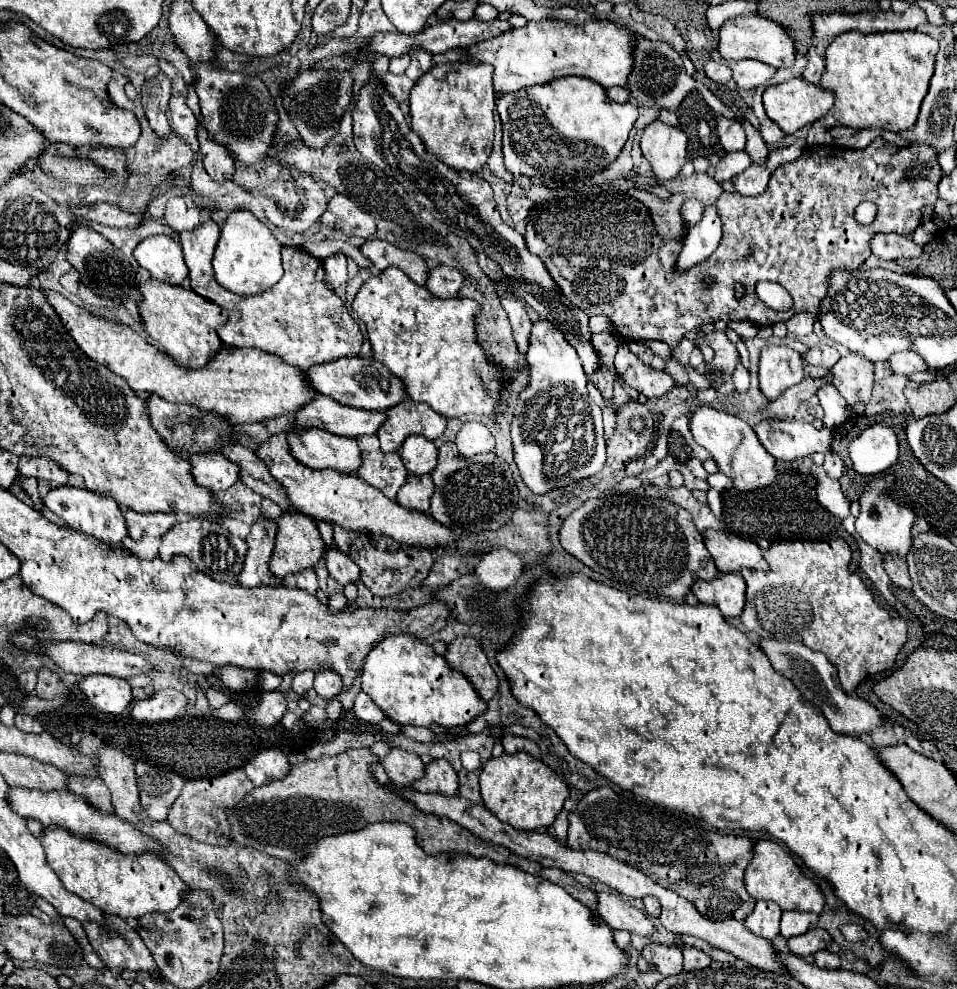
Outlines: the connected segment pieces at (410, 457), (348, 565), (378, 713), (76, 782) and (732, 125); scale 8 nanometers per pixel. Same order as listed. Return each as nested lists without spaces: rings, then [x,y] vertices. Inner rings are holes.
[[[409,436],[403,442],[399,454],[401,454],[401,460],[403,460],[405,468],[413,476],[431,474],[435,470],[435,464],[437,464],[437,448],[425,436]]]
[[[335,544],[327,546],[327,550],[325,550],[325,562],[327,562],[329,574],[337,582],[341,582],[341,584],[359,582],[359,566],[353,560],[349,560],[349,556],[343,554]]]
[[[365,692],[357,694],[353,712],[355,712],[355,716],[357,716],[359,720],[363,720],[363,722],[367,722],[367,724],[379,724],[379,722],[385,718],[383,710],[381,710]]]
[[[69,778],[69,790],[79,792],[79,796],[87,796],[87,800],[91,800],[95,808],[103,808],[103,812],[115,812],[111,792],[101,778]]]
[[[717,116],[717,132],[719,132],[721,146],[727,152],[735,152],[735,150],[745,148],[745,130],[739,120]]]

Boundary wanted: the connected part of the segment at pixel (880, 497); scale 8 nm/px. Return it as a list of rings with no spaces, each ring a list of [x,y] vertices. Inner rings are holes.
[[[883,474],[881,478],[875,478],[873,482],[867,484],[863,490],[859,504],[861,504],[861,514],[857,516],[855,528],[859,536],[873,546],[879,552],[893,552],[899,556],[905,556],[911,548],[913,536],[911,536],[911,526],[915,520],[915,512],[907,508],[905,504],[899,504],[893,494],[891,494],[891,484],[895,484],[895,474]]]

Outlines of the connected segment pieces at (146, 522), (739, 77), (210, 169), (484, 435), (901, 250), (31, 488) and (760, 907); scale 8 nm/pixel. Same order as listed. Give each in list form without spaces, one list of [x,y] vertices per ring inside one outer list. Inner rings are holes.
[[[133,510],[125,512],[125,520],[127,520],[127,530],[129,530],[129,538],[135,542],[141,542],[143,538],[161,538],[177,520],[173,514],[137,514]]]
[[[714,50],[711,58],[716,62],[726,64],[733,70],[733,80],[741,90],[753,90],[757,86],[763,86],[773,78],[777,68],[763,64],[759,60],[739,60],[739,62],[727,61],[718,52]]]
[[[199,128],[199,144],[207,174],[211,174],[213,180],[231,180],[235,172],[235,160],[229,156],[229,152],[209,140],[205,128]]]
[[[465,422],[455,438],[455,444],[459,448],[459,454],[465,458],[471,458],[475,454],[485,454],[495,448],[495,438],[479,422]]]
[[[877,234],[871,238],[871,252],[881,260],[899,260],[899,258],[919,258],[921,246],[911,238],[899,234]]]
[[[23,478],[23,480],[19,480],[19,484],[21,484],[21,488],[31,496],[33,506],[35,506],[37,510],[41,510],[43,502],[41,502],[41,496],[39,496],[39,492],[37,492],[37,480],[35,480],[35,478]]]
[[[759,900],[755,904],[755,910],[747,916],[745,928],[765,940],[775,940],[775,936],[779,934],[779,920],[781,920],[781,908],[775,902]]]

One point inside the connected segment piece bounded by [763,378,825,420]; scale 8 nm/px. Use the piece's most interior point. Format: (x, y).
(786, 406)

